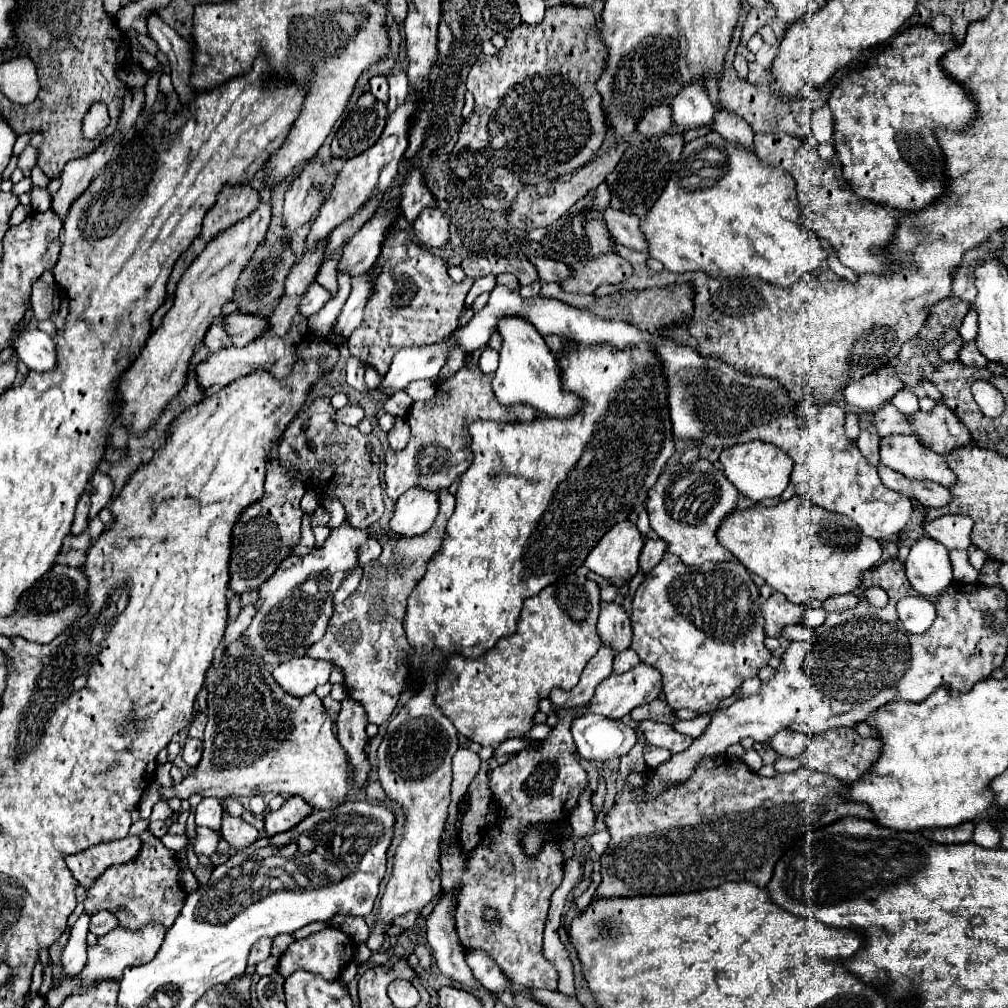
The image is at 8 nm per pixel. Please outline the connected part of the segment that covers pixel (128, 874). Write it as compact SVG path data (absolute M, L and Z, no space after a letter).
M151 831L141 833L141 851L139 855L123 865L111 865L103 871L101 877L87 889L85 911L93 915L95 911L111 911L119 917L121 927L137 931L145 925L163 925L171 927L185 903L187 893L179 883L179 863L177 853L167 849Z

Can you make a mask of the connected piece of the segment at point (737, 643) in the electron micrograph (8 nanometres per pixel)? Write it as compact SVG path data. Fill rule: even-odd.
M665 553L665 557L661 559L659 565L655 565L645 581L639 585L639 589L635 591L633 595L633 613L631 613L631 625L633 625L633 641L631 641L631 649L641 657L643 663L649 663L653 667L657 667L663 675L663 693L667 697L667 703L669 707L673 709L691 709L691 711L697 711L701 715L707 715L707 713L713 713L717 709L717 705L731 697L735 693L735 689L741 687L741 683L745 679L751 679L751 677L757 677L759 671L763 667L769 665L769 659L771 659L771 651L765 647L765 619L761 615L761 597L759 597L759 589L757 585L751 581L751 573L739 563L739 561L729 561L729 563L703 563L701 567L685 567L675 555L669 555Z

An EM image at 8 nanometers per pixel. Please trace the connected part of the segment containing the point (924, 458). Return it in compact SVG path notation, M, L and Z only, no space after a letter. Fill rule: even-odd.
M917 435L881 437L881 463L911 481L933 481L943 487L957 481L947 459L931 451Z

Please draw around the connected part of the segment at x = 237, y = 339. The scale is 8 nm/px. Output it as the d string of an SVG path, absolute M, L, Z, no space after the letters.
M227 313L225 319L229 319L229 335L233 335L235 347L245 347L255 339L263 337L271 329L267 319L257 319L251 315Z

